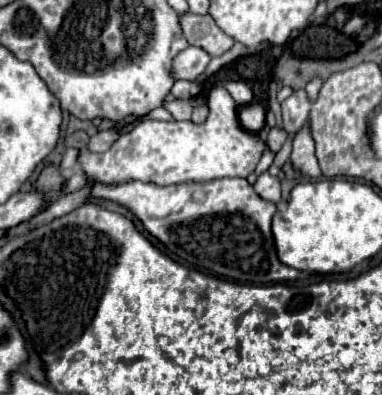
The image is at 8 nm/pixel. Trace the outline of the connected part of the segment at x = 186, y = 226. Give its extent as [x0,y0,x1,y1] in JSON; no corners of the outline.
[91,177,301,285]

